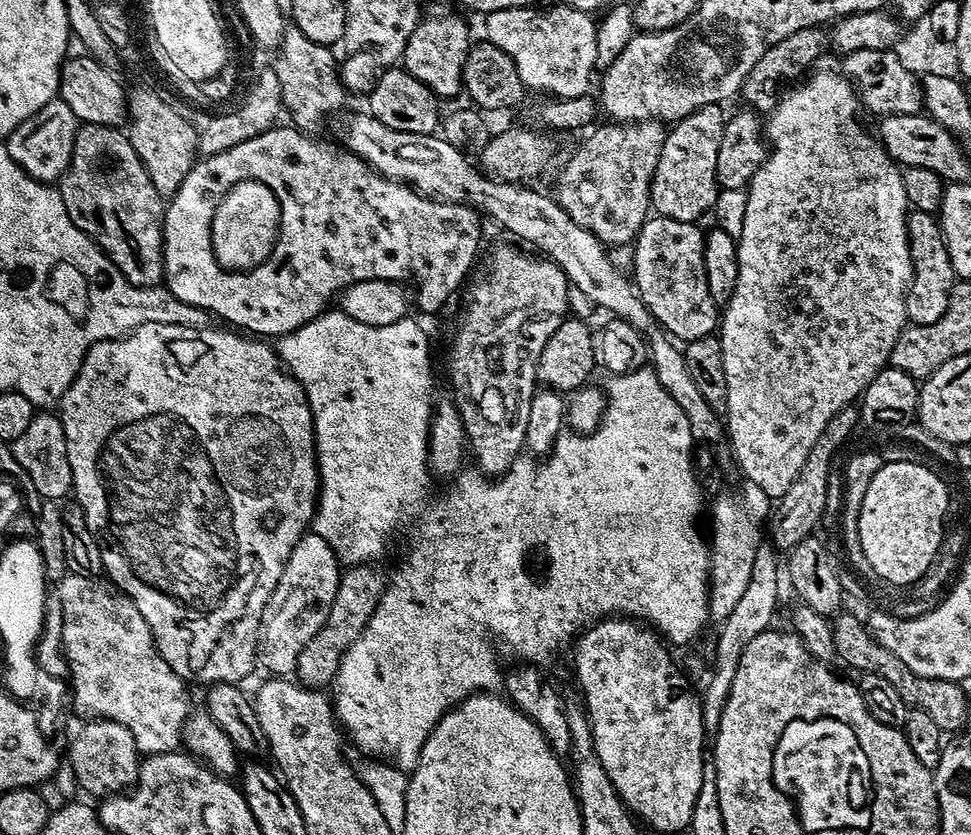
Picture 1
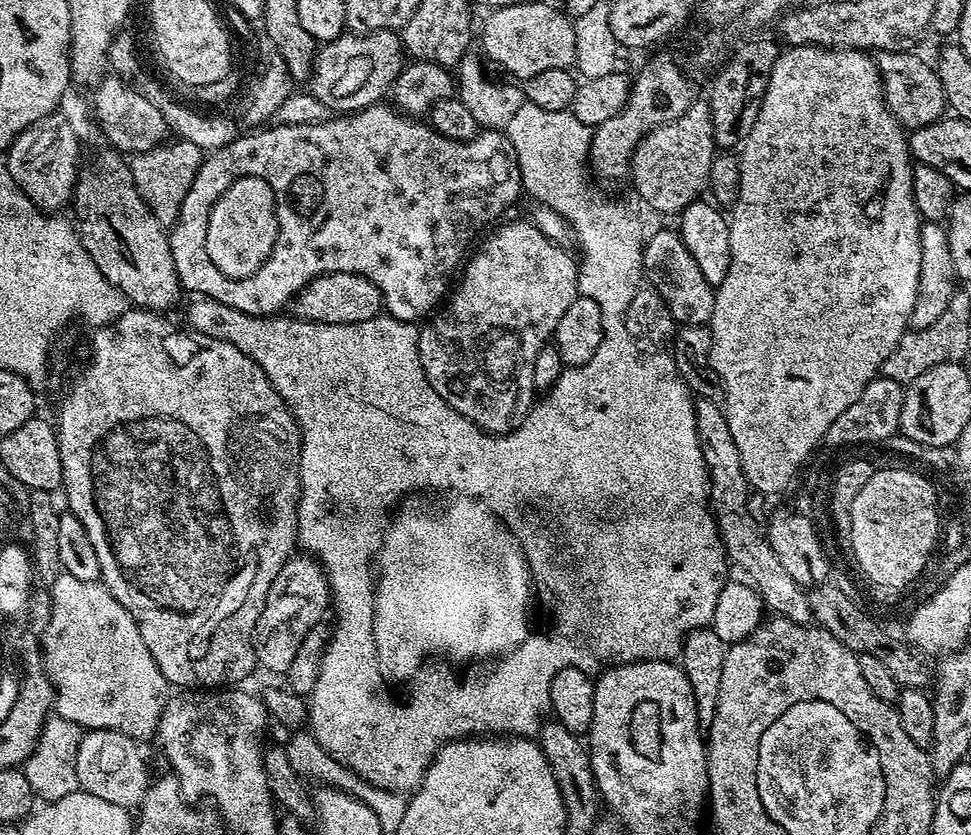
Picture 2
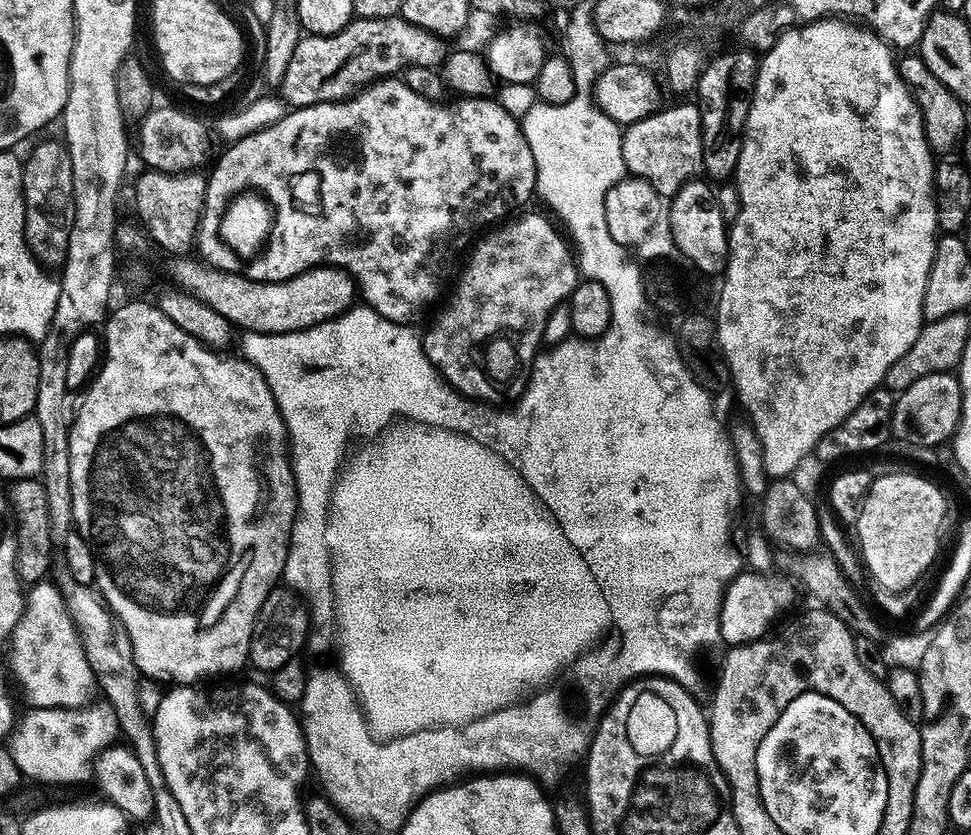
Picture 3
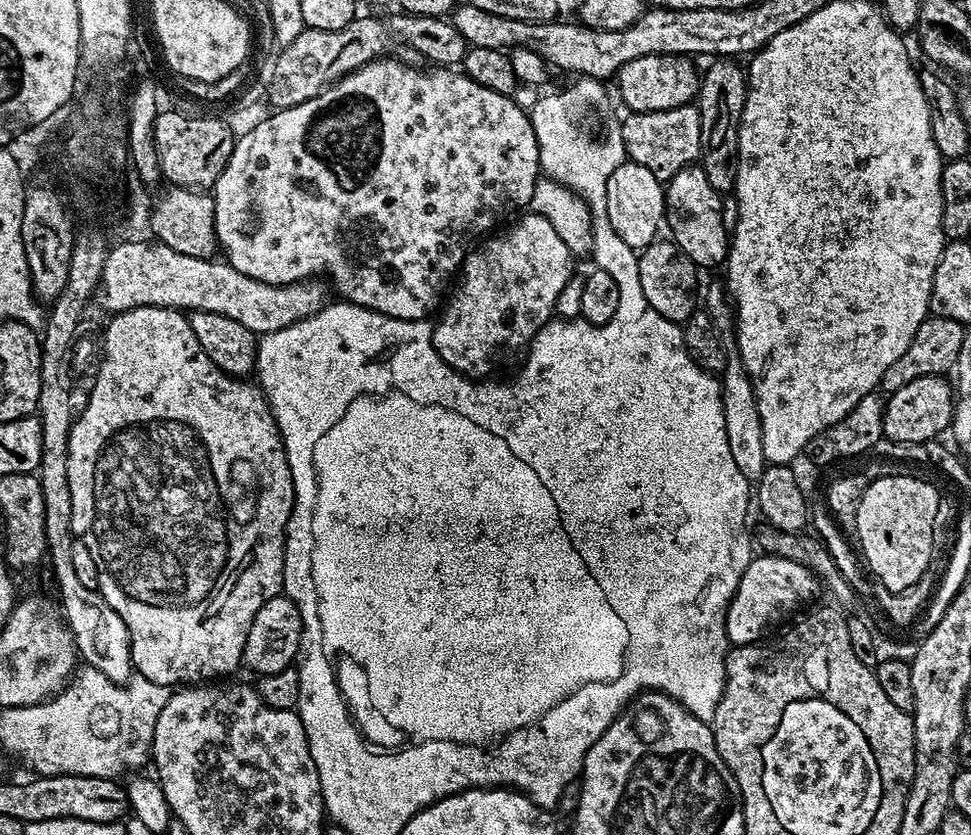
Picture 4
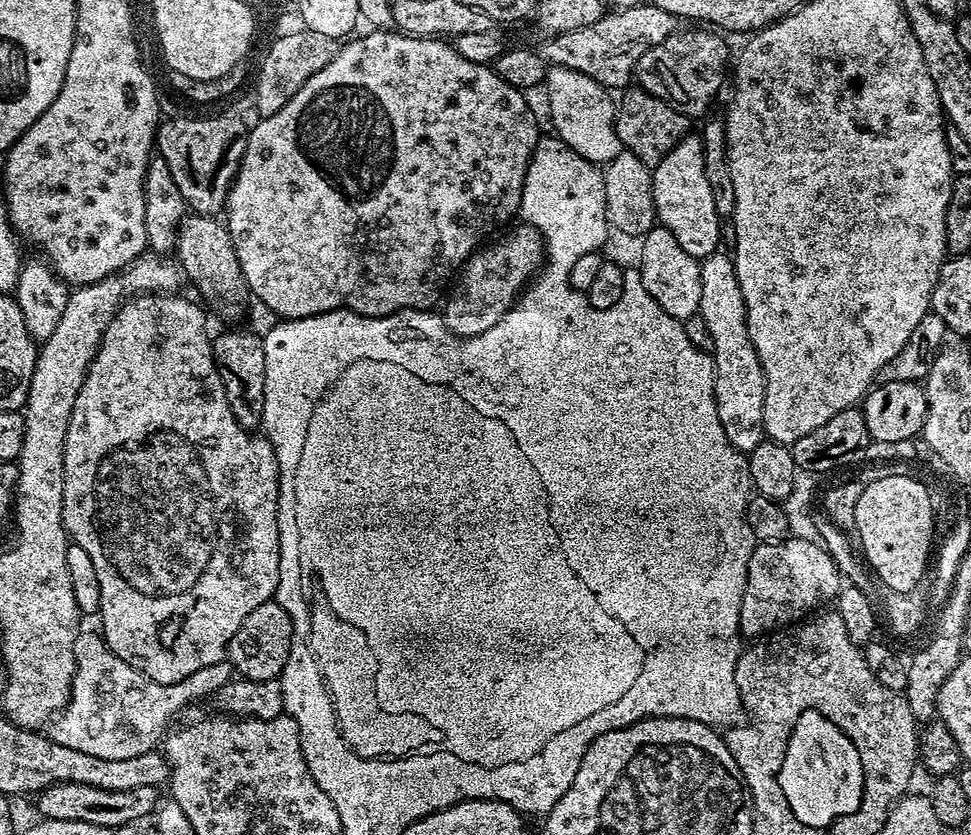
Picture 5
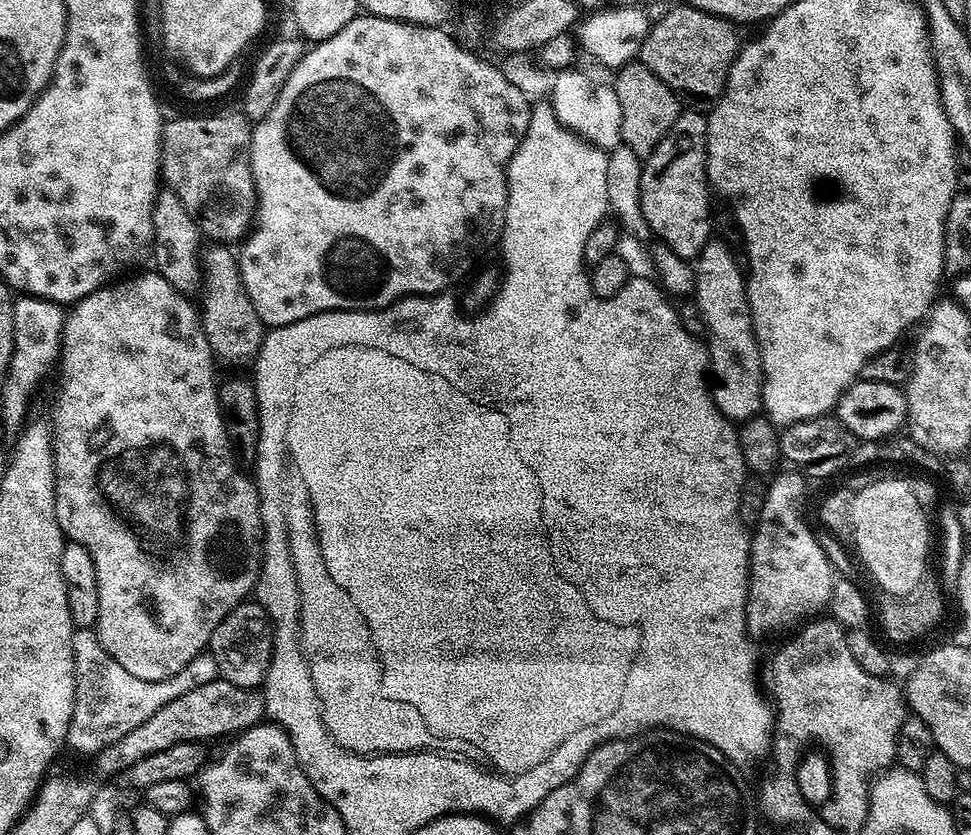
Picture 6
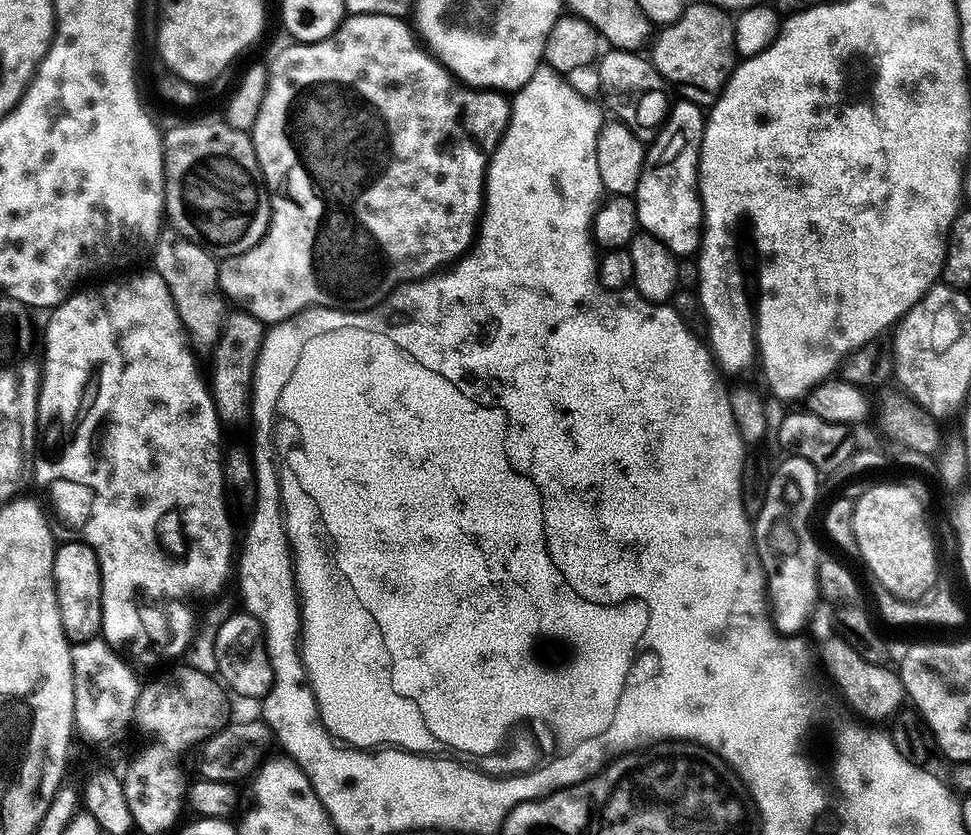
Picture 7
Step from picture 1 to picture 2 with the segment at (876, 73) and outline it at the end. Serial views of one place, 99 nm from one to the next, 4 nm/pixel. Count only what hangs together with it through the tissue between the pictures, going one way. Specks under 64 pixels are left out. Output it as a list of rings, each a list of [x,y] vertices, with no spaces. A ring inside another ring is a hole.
[[[912,50],[879,52],[875,57],[883,86],[884,103],[891,110],[892,116],[908,130],[943,119],[948,108],[945,91],[935,69],[916,54]]]

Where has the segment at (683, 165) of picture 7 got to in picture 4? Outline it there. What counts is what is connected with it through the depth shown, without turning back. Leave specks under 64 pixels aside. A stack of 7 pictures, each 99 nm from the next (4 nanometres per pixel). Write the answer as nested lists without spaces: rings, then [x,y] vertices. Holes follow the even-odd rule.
[[[689,166],[678,170],[672,180],[667,181],[665,190],[666,228],[672,231],[671,239],[693,261],[697,269],[716,268],[728,259],[730,234],[726,226],[722,226],[722,210],[720,209],[721,193],[710,186],[704,169]]]

